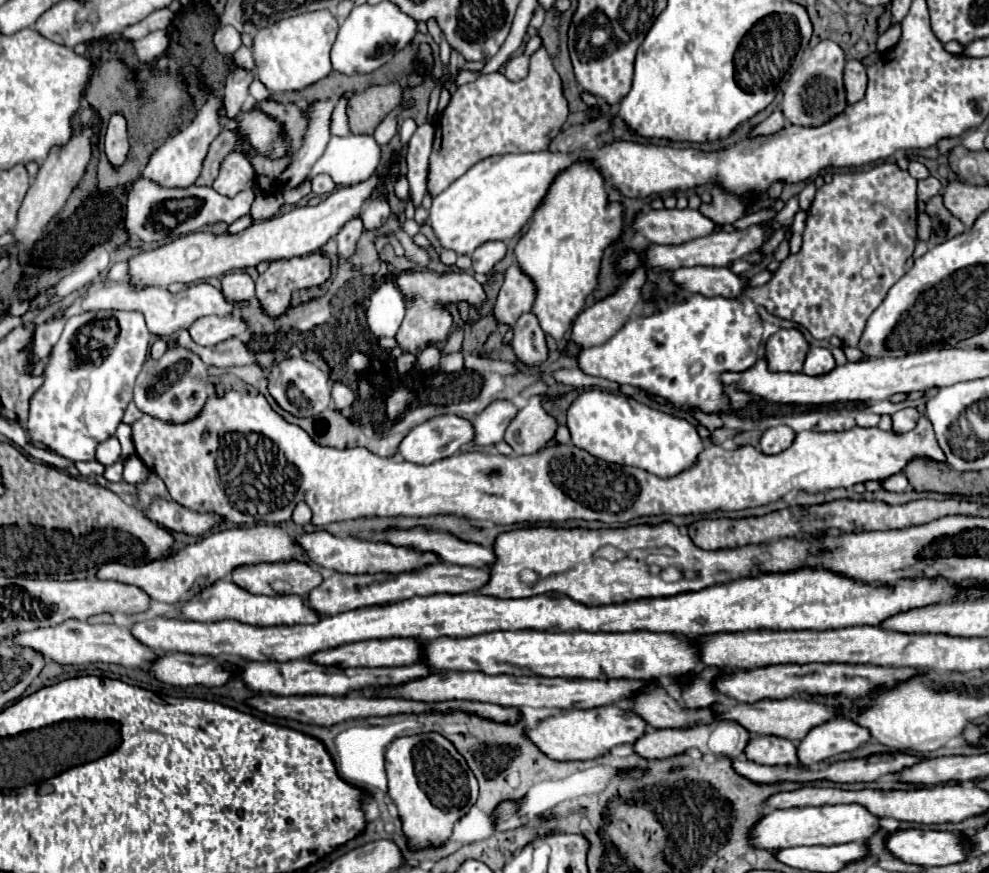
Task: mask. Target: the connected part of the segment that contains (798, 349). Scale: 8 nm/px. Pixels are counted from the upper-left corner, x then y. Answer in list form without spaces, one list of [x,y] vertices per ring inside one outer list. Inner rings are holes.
[[[781,328],[765,342],[763,358],[773,372],[801,372],[809,344],[797,328]]]

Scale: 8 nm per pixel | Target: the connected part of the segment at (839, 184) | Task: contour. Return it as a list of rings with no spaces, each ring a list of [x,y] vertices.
[[[879,164],[867,172],[835,174],[829,184],[823,184],[817,190],[807,212],[801,250],[797,254],[789,254],[767,284],[749,288],[745,294],[753,302],[763,304],[769,314],[801,324],[817,340],[837,336],[843,344],[857,346],[867,318],[883,302],[889,288],[905,274],[905,262],[913,256],[917,242],[915,188],[917,180],[897,164]]]

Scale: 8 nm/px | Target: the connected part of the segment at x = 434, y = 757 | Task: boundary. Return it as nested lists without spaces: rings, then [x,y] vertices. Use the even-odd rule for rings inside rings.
[[[437,732],[393,740],[385,752],[385,768],[387,768],[387,786],[389,786],[387,796],[397,806],[409,850],[443,846],[449,840],[455,822],[461,820],[477,800],[477,780],[469,770],[465,758],[455,750],[455,746],[447,738],[443,738]]]

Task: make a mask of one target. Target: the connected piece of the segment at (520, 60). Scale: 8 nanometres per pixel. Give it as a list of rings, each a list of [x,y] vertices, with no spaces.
[[[525,54],[515,56],[505,64],[505,76],[513,82],[523,80],[527,76],[527,68],[529,68],[529,56],[525,56]]]

